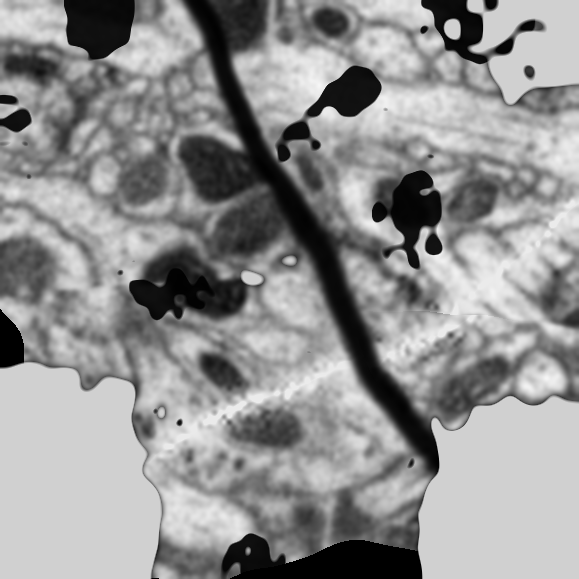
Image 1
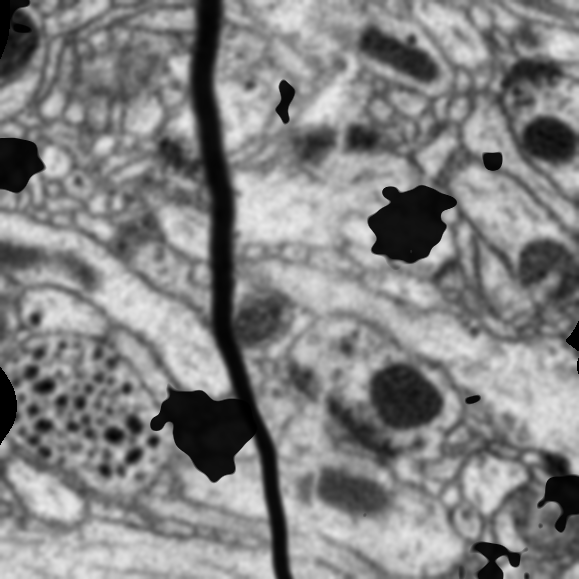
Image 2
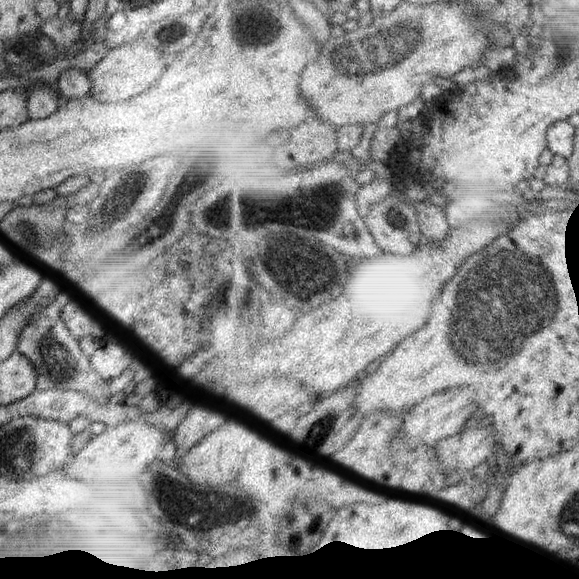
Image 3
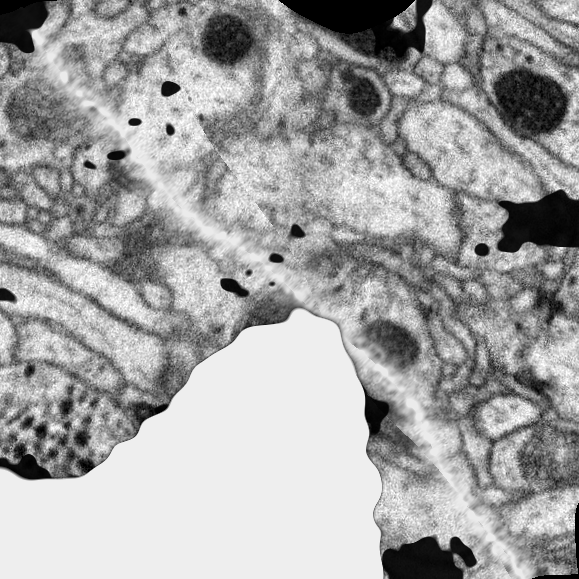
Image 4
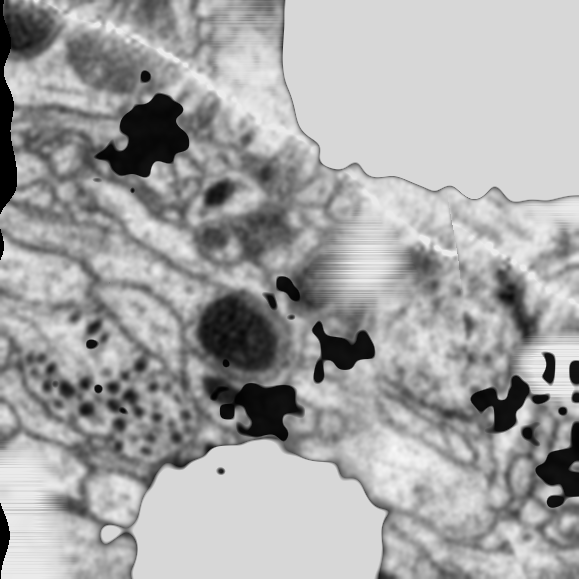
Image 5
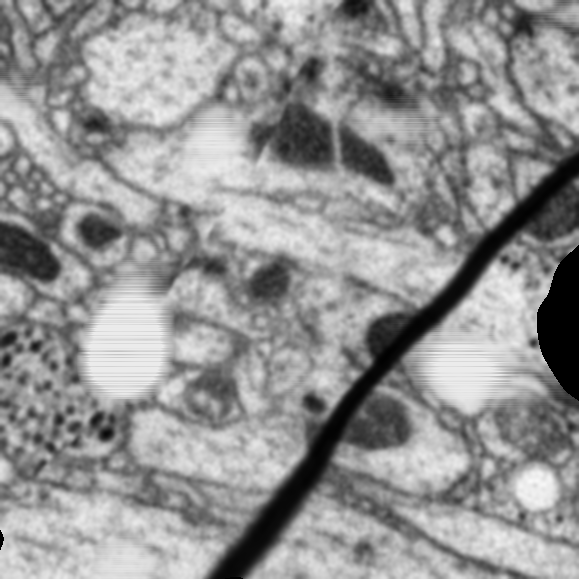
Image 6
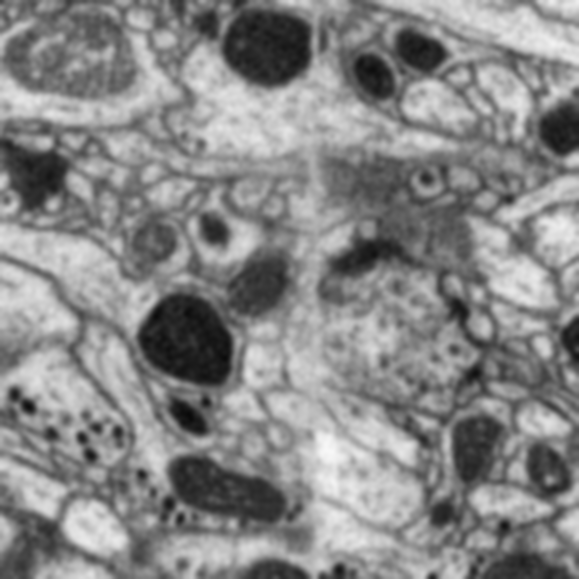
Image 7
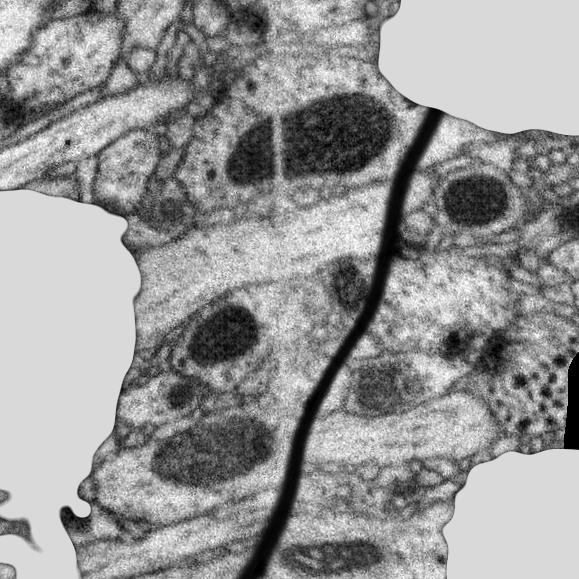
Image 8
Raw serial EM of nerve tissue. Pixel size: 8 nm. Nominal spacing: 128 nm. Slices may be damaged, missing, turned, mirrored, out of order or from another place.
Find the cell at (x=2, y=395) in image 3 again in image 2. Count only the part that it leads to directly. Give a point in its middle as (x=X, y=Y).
(x=489, y=482)

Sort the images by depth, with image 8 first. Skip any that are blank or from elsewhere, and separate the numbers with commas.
8, 6, 2, 4, 5, 7, 1, 3

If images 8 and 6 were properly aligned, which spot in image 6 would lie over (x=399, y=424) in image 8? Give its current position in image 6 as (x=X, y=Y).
(x=189, y=432)

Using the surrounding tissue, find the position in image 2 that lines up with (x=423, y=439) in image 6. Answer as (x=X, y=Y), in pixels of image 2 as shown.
(x=432, y=523)

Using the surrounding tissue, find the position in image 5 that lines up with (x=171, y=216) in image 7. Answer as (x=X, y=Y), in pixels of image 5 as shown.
(x=236, y=218)

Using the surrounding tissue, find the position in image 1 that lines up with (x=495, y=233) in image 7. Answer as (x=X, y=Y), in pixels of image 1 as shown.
(x=446, y=196)

